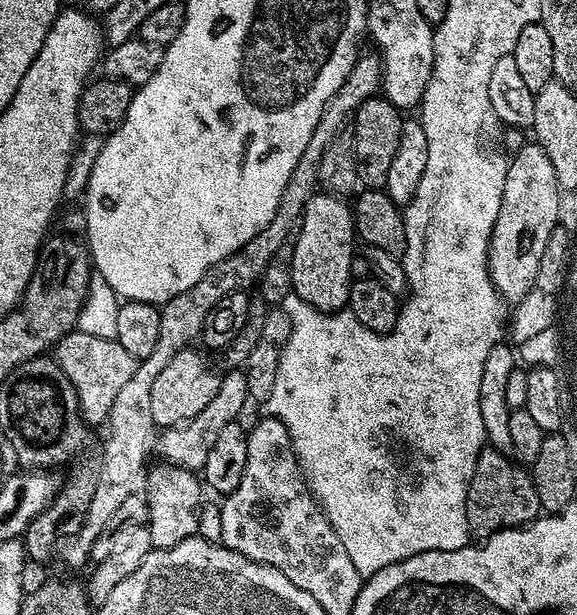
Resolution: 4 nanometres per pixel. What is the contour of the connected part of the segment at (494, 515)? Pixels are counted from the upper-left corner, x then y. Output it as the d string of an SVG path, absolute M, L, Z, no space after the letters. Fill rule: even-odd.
M484 452L479 455L475 475L467 487L467 521L486 532L510 530L527 525L540 517L539 493L530 473L527 474L508 455ZM491 453L491 454L490 454Z

